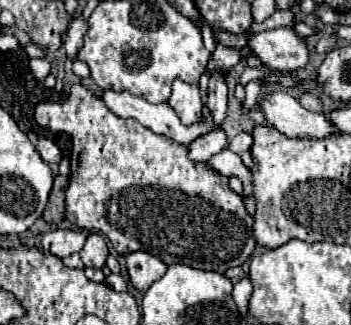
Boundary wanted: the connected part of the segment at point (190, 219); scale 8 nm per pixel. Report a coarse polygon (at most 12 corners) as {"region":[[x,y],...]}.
{"region":[[75,83],[65,217],[119,255],[225,273],[255,249],[229,179]]}

